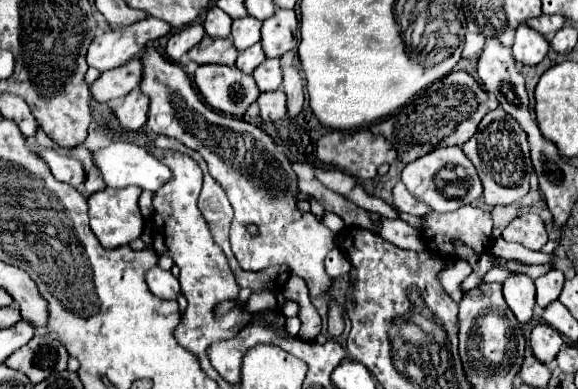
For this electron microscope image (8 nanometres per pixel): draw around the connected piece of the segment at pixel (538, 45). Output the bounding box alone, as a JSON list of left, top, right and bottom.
[513,24,549,66]

